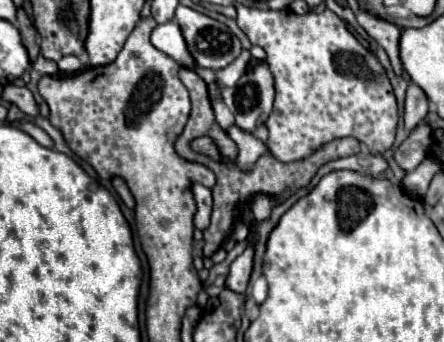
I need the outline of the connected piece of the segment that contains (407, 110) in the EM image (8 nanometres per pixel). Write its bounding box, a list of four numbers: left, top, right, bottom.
[404,84,428,132]

